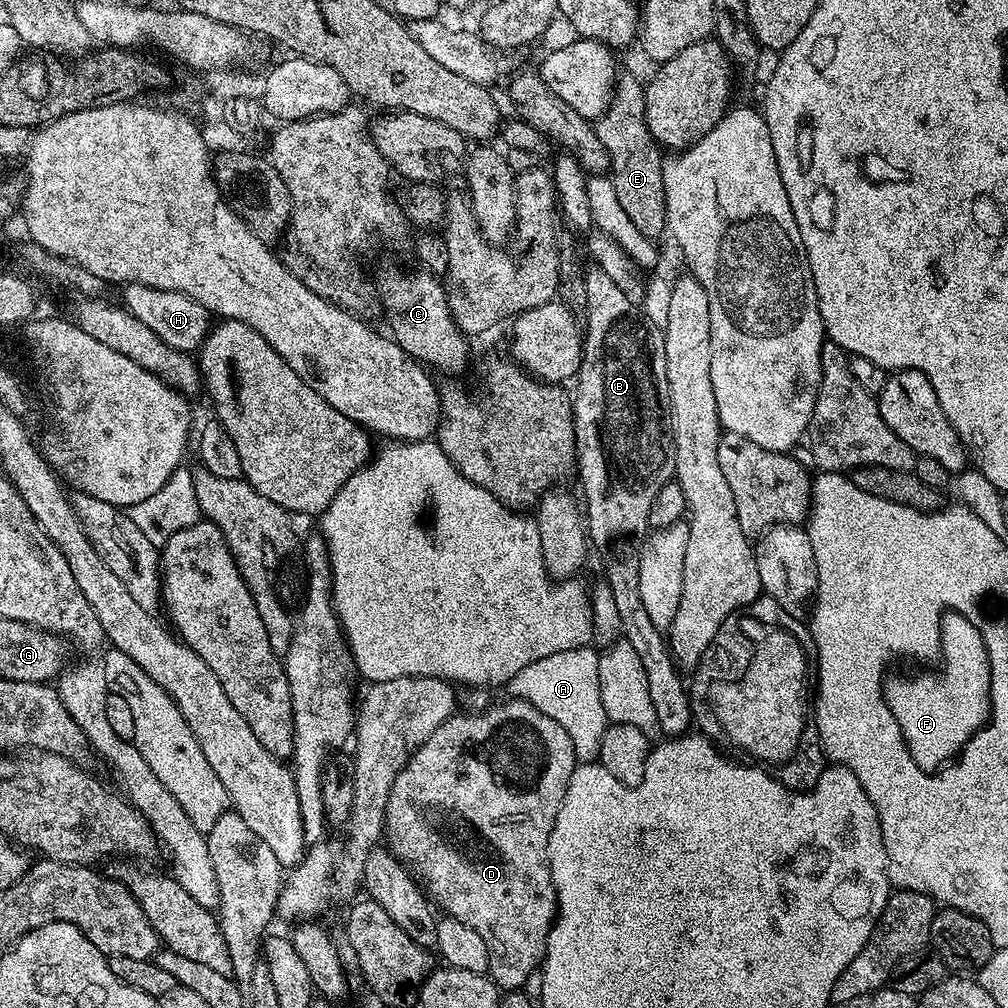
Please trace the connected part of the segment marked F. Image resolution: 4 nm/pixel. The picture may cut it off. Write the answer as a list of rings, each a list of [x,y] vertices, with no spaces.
[[[948,611],[940,623],[940,639],[944,641],[948,658],[946,676],[896,682],[888,688],[892,710],[896,712],[912,752],[923,768],[932,768],[952,754],[986,714],[988,654],[981,632],[964,615]]]

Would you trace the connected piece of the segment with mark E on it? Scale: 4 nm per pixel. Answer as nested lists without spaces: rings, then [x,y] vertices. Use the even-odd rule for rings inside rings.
[[[621,75],[616,81],[612,100],[594,127],[608,155],[610,179],[622,210],[638,226],[643,236],[657,238],[665,235],[666,190],[664,189],[664,160],[660,146],[652,139],[646,122],[645,85],[632,76]]]

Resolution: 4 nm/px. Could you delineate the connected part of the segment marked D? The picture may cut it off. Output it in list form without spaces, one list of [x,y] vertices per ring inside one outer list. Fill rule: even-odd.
[[[507,699],[501,704],[489,703],[487,708],[468,714],[472,716],[453,714],[448,717],[446,722],[442,722],[442,726],[438,726],[426,739],[421,740],[420,747],[413,751],[412,755],[408,757],[408,761],[405,762],[404,769],[392,780],[384,810],[382,832],[386,837],[387,847],[393,855],[414,869],[415,875],[422,881],[423,887],[426,889],[427,895],[434,901],[435,907],[437,909],[440,907],[439,911],[445,916],[458,918],[458,922],[470,926],[470,930],[478,930],[482,942],[486,942],[486,954],[490,954],[487,975],[494,981],[497,988],[520,990],[523,989],[532,972],[541,967],[544,951],[548,945],[548,932],[556,918],[556,891],[548,869],[548,839],[558,810],[562,806],[566,786],[578,761],[570,735],[558,722],[554,722],[552,718],[542,714],[542,711],[535,709],[526,700]]]

